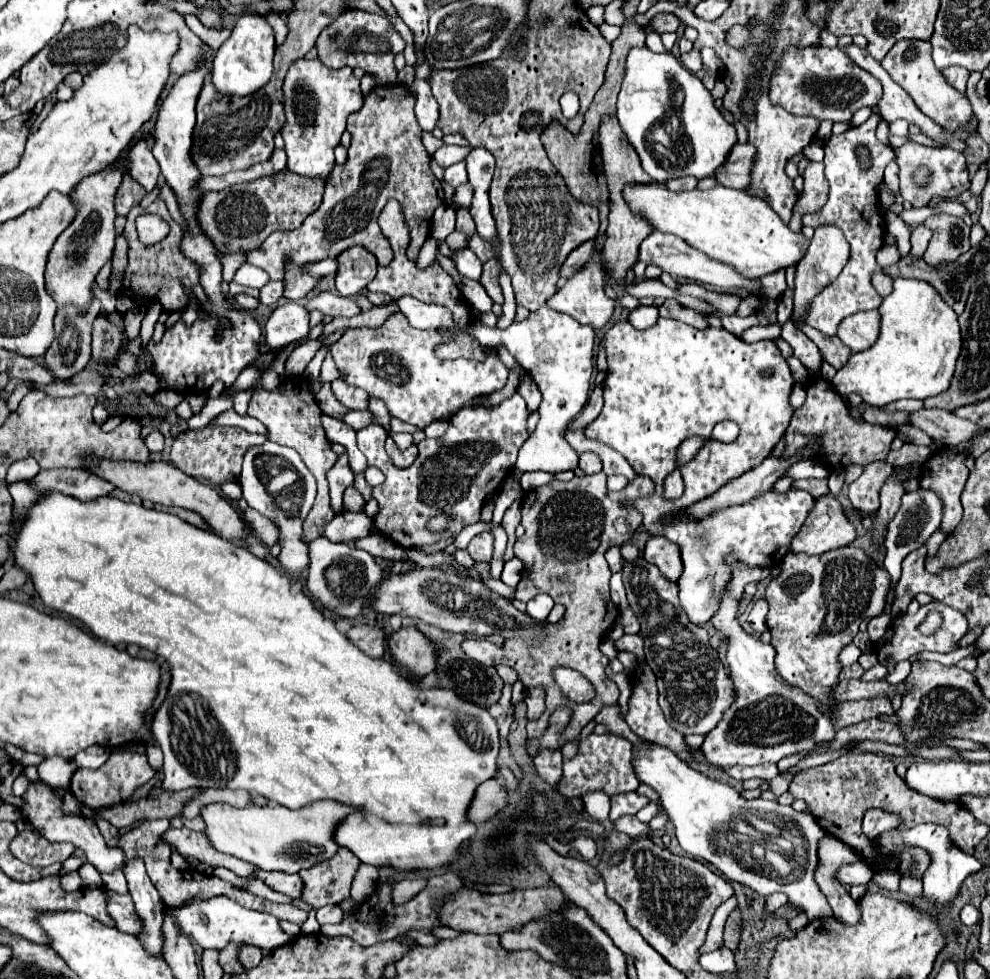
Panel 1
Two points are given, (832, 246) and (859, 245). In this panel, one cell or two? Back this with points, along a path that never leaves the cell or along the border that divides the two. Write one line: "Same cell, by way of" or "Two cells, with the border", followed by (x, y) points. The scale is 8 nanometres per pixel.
Two cells, with the border (815, 298), (832, 281), (838, 278), (850, 256), (850, 244), (846, 241), (840, 228), (833, 225), (824, 225), (815, 230)

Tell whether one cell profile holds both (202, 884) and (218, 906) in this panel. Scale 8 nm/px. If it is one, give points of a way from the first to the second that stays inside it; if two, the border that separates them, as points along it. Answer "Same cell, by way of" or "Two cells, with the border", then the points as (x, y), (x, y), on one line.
Two cells, with the border (183, 905), (193, 898), (212, 898), (218, 895), (225, 895), (232, 899), (232, 901), (236, 901), (236, 903), (246, 907)

